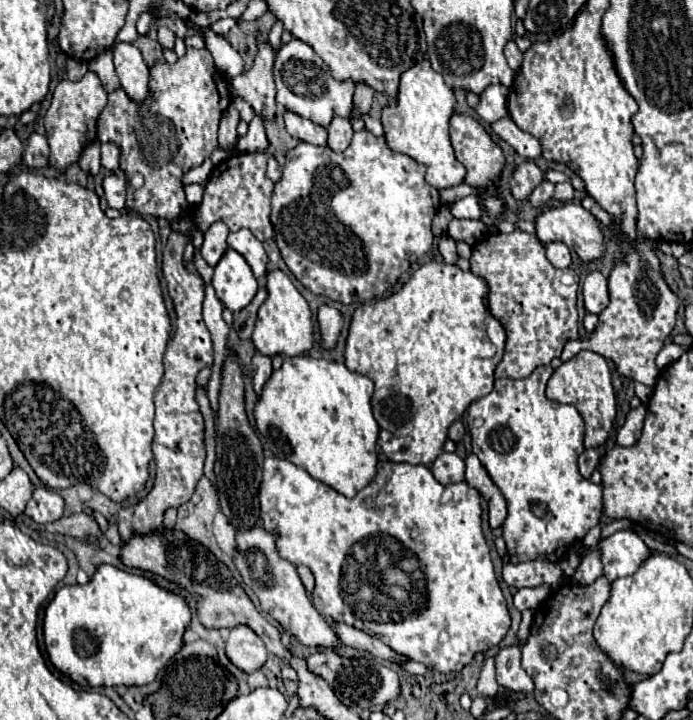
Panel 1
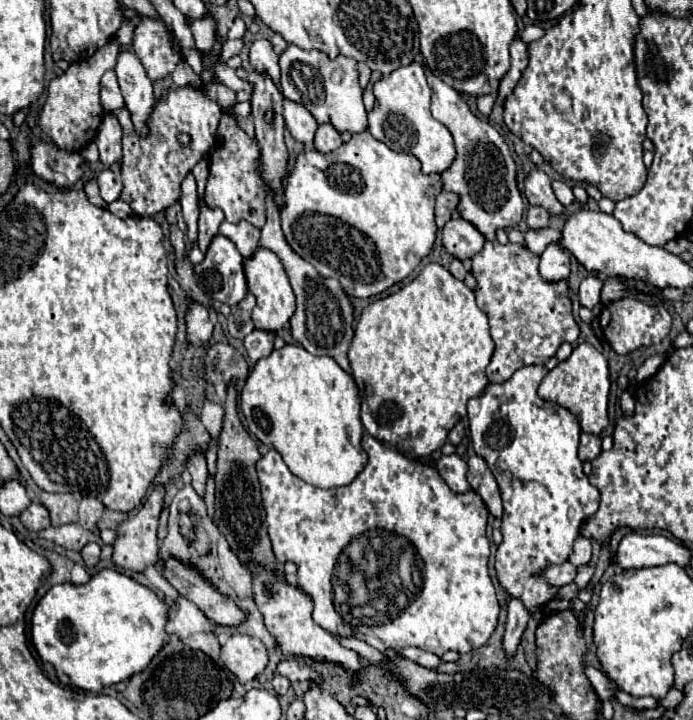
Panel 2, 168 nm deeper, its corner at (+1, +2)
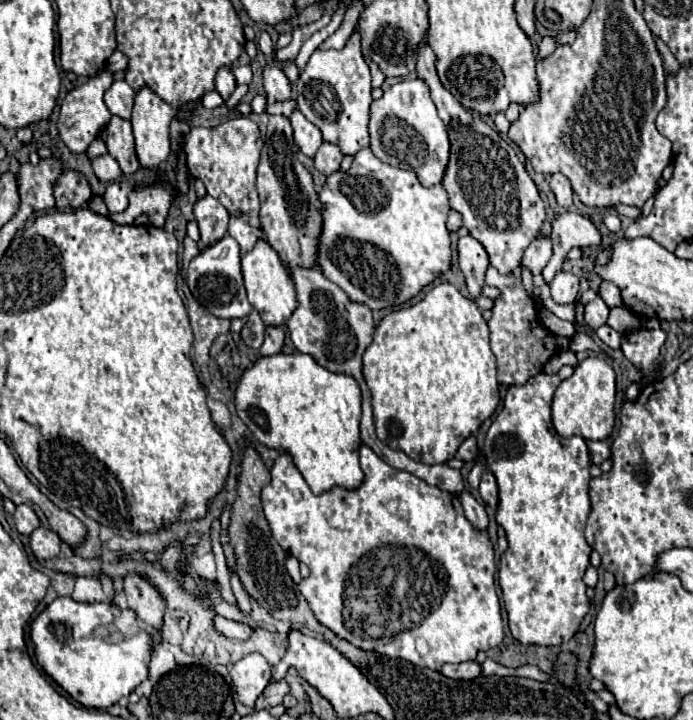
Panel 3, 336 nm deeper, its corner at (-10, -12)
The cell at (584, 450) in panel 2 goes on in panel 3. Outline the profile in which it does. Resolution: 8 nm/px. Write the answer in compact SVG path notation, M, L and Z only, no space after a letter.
M588 441L588 451L590 451L590 461L600 465L610 457L610 447L606 441Z

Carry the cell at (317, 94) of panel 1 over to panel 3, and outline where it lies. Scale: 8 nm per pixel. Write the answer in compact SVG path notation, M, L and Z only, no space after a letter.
M354 31L344 49L320 51L316 49L308 59L306 69L300 73L296 83L298 109L312 121L324 135L324 141L340 147L342 155L356 155L360 149L368 147L368 119L372 103L370 69L360 51L360 33Z

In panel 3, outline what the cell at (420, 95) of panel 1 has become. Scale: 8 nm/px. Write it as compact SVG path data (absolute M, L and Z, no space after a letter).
M406 79L394 83L388 91L384 91L382 99L372 103L370 149L380 161L392 167L404 167L406 161L406 165L416 173L424 187L432 187L442 181L444 167L448 165L450 141L448 131L436 113L436 105L430 99L428 85L422 79Z

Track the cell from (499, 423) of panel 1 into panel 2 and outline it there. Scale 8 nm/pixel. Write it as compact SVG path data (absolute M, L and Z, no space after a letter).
M525 365L517 369L509 381L499 385L491 383L483 395L469 401L469 431L473 449L487 461L503 497L503 543L497 547L495 555L497 579L511 597L525 601L525 607L531 613L555 597L555 587L551 587L537 573L547 565L567 561L581 527L595 515L599 507L599 489L589 483L577 457L581 435L579 419L569 409L543 401L537 395L537 387L545 375L545 365Z

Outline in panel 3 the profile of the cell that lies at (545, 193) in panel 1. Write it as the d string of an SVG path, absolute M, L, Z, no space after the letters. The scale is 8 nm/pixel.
M542 237L524 251L520 267L526 267L532 271L532 275L538 275L550 257L552 257L552 241L550 237Z

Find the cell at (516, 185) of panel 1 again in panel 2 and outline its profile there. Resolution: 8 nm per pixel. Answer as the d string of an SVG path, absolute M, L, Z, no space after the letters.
M533 169L525 177L525 197L533 205L545 205L549 213L557 215L563 211L563 205L555 199L553 189L551 189L551 179L543 169Z

